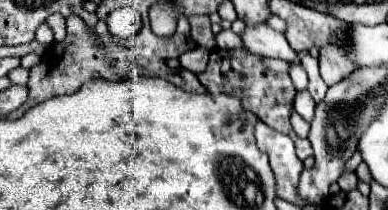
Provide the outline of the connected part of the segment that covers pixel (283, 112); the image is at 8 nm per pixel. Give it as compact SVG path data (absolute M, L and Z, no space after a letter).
M214 48L210 52L210 60L204 72L198 74L198 80L202 82L202 86L210 92L210 94L228 94L228 96L236 96L242 100L244 110L256 114L264 124L268 124L270 128L288 134L294 144L296 144L296 156L300 160L306 160L312 156L312 148L308 140L302 140L294 134L292 126L290 126L290 110L292 110L292 100L296 96L296 88L290 80L288 74L274 74L270 72L262 60L254 54L250 54L248 50L220 50Z

